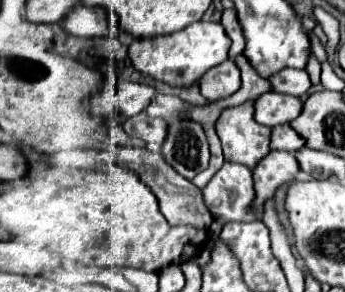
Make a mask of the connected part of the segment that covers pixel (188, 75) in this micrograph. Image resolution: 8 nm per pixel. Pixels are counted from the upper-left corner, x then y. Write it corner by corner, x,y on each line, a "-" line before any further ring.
193,23
173,35
159,35
155,39
135,39
129,45
129,59
133,67
155,81
171,87
191,87
205,71
227,59
231,39
225,35
221,23

